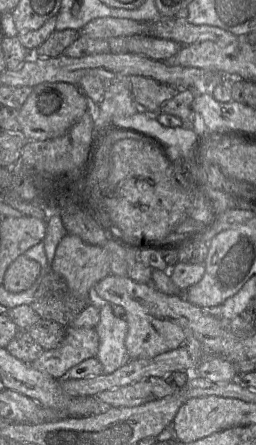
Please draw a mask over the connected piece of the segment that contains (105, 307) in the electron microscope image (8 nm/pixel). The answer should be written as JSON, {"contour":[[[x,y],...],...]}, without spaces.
{"contour":[[[100,302],[100,319],[95,327],[99,347],[95,357],[103,366],[103,374],[113,373],[131,360],[125,346],[127,328],[126,320],[113,314],[110,302]]]}

